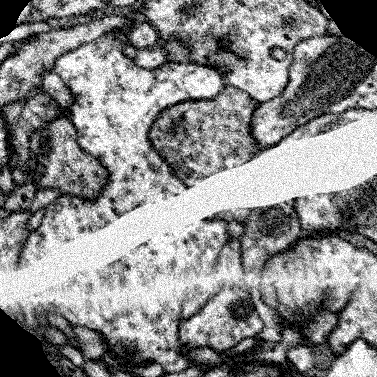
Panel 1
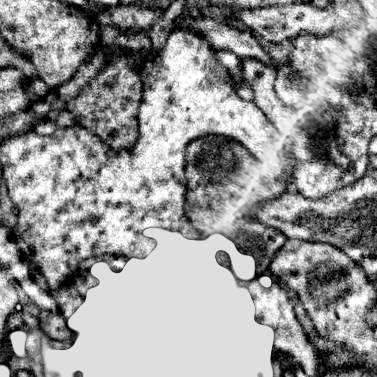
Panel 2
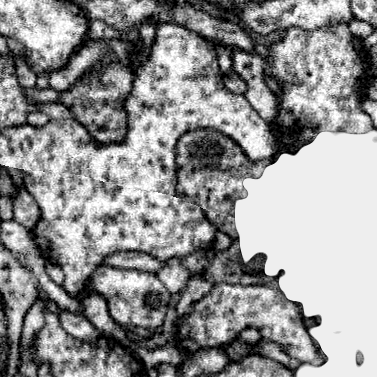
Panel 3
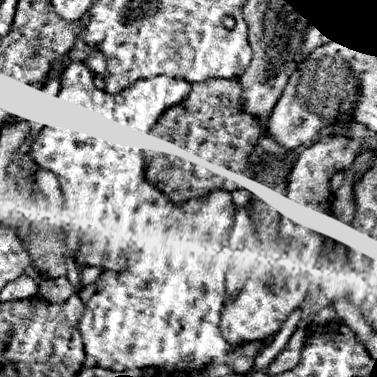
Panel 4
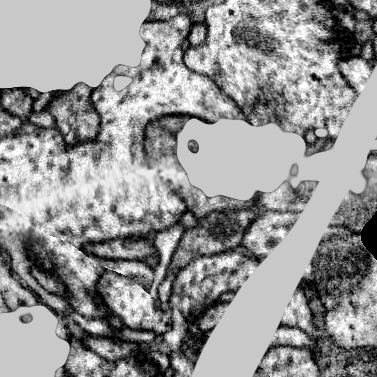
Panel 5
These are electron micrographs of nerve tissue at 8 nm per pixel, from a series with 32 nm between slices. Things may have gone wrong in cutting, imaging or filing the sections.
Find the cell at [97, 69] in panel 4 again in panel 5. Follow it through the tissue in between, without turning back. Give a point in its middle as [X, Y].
[197, 35]

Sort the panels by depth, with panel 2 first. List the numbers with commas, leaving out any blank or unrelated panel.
2, 3, 1, 5, 4

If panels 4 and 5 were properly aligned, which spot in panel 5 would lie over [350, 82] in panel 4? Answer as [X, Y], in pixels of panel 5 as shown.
[352, 281]

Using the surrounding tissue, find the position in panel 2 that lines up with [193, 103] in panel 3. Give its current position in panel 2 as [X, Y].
[204, 112]

